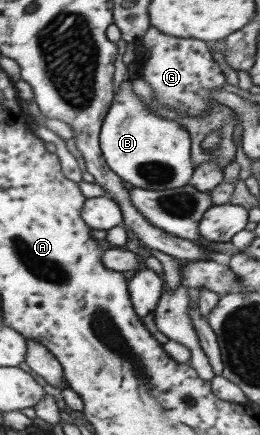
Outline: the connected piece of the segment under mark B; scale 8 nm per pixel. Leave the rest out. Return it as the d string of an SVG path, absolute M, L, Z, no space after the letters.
M128 79L119 85L102 119L98 134L100 152L109 169L134 187L149 191L183 187L188 184L194 167L189 156L188 134L178 126L175 119L157 115L149 103L139 99Z

